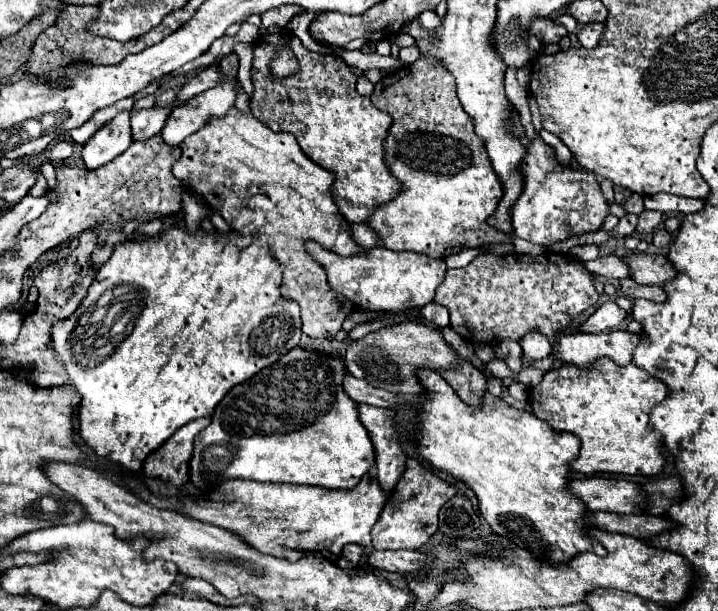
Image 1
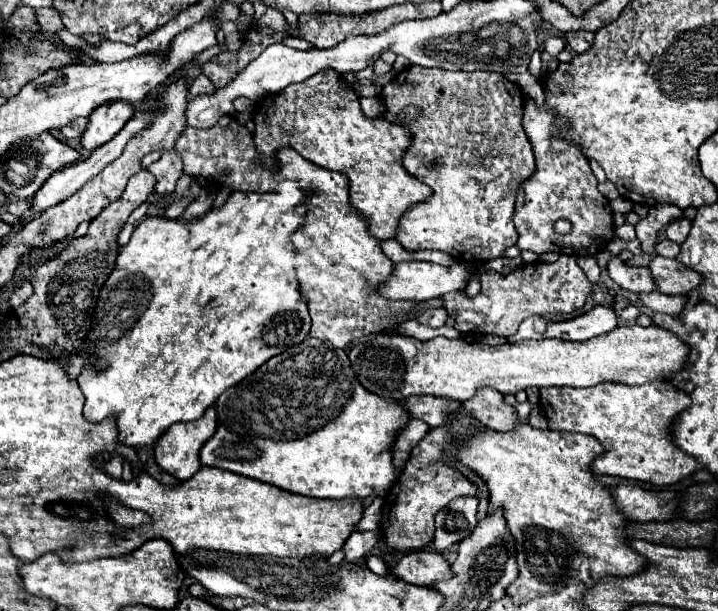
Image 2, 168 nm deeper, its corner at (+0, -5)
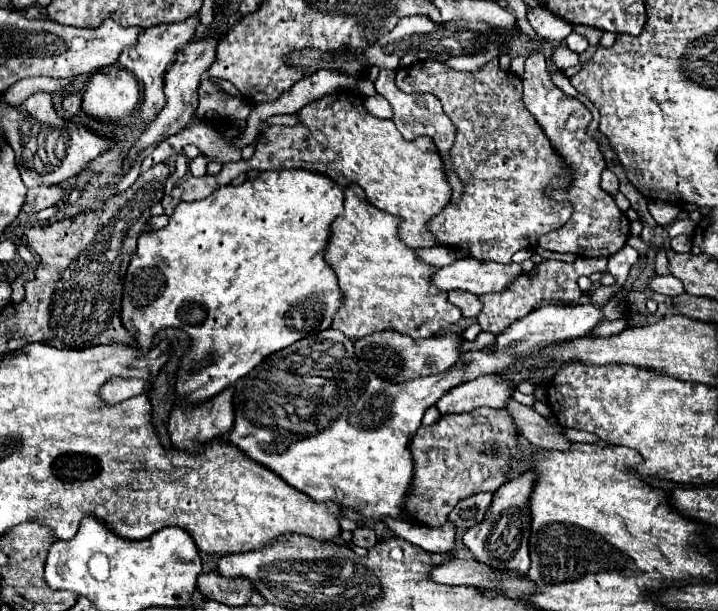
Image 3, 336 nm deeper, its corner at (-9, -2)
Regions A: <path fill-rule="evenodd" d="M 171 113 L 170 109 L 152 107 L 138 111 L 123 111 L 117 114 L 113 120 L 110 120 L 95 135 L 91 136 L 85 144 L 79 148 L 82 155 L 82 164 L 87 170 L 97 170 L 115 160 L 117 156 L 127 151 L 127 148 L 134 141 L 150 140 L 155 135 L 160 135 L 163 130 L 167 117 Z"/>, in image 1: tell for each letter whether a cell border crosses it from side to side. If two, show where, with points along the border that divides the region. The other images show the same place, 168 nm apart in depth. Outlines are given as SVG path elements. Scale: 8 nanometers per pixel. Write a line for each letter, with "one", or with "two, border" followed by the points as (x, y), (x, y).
A: two, border (130, 111), (129, 126), (134, 140)

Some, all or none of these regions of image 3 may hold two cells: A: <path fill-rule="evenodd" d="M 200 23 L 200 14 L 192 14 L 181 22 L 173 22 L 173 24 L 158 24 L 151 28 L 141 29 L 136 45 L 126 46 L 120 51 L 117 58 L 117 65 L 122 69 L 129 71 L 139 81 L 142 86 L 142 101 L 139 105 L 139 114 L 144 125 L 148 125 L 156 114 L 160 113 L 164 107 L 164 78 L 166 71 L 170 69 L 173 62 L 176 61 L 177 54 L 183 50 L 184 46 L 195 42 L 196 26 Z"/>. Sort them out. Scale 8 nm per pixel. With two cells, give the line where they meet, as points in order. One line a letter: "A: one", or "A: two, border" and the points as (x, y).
A: one

